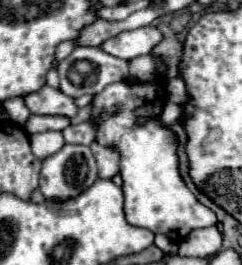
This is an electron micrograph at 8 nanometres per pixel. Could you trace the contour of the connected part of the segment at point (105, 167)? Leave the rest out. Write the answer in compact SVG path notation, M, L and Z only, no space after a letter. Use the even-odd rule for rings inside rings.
M97 142L91 144L91 152L95 154L97 160L97 168L99 168L99 178L113 178L115 174L119 174L119 154L117 150L99 146Z

